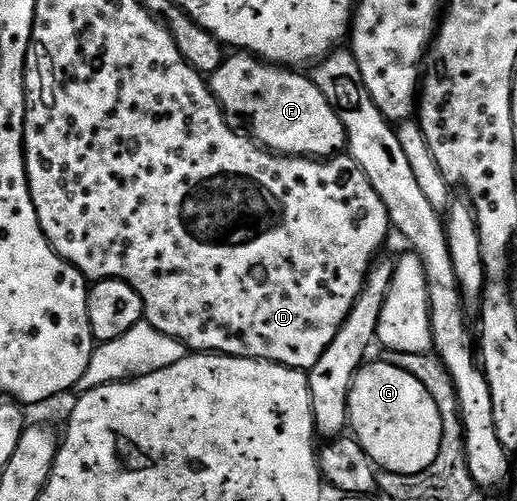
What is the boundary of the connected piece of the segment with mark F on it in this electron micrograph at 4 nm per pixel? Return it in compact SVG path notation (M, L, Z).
M255 54L231 55L223 57L220 68L208 78L214 99L231 128L253 138L263 150L292 158L325 160L347 149L338 111L328 104L310 76L294 68L273 66Z

